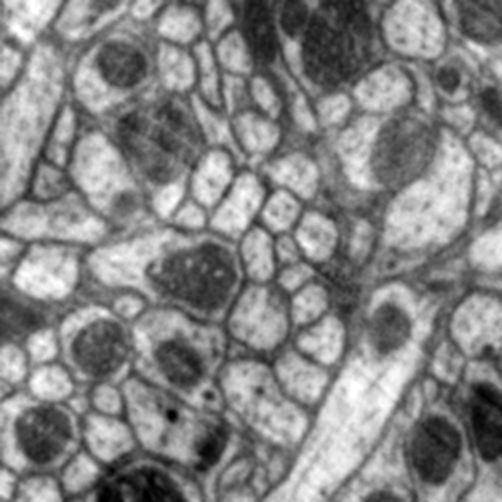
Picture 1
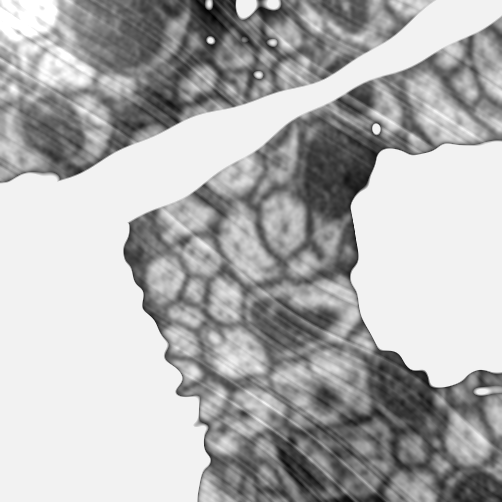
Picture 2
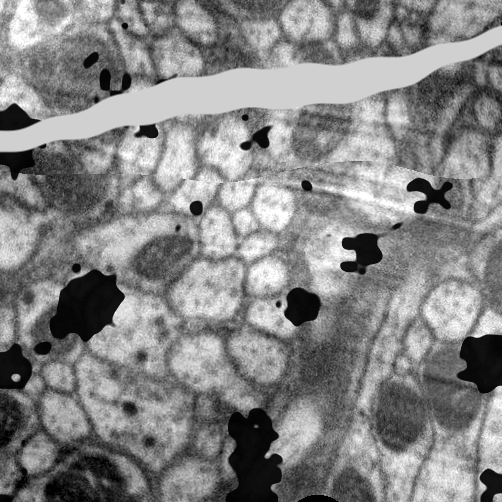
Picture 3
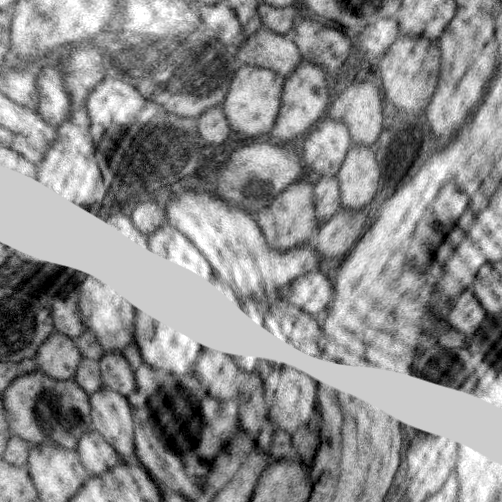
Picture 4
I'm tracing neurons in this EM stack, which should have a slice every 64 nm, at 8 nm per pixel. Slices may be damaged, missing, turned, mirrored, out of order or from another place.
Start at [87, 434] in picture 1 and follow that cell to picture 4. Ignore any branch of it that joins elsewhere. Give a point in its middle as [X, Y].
[111, 418]

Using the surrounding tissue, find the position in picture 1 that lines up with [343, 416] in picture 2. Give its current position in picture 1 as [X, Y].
[165, 377]

